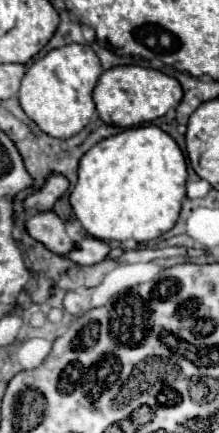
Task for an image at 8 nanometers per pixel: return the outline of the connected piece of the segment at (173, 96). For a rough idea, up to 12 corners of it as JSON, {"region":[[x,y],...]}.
{"region":[[139,65],[103,71],[99,117],[137,127],[183,99],[177,79]]}

